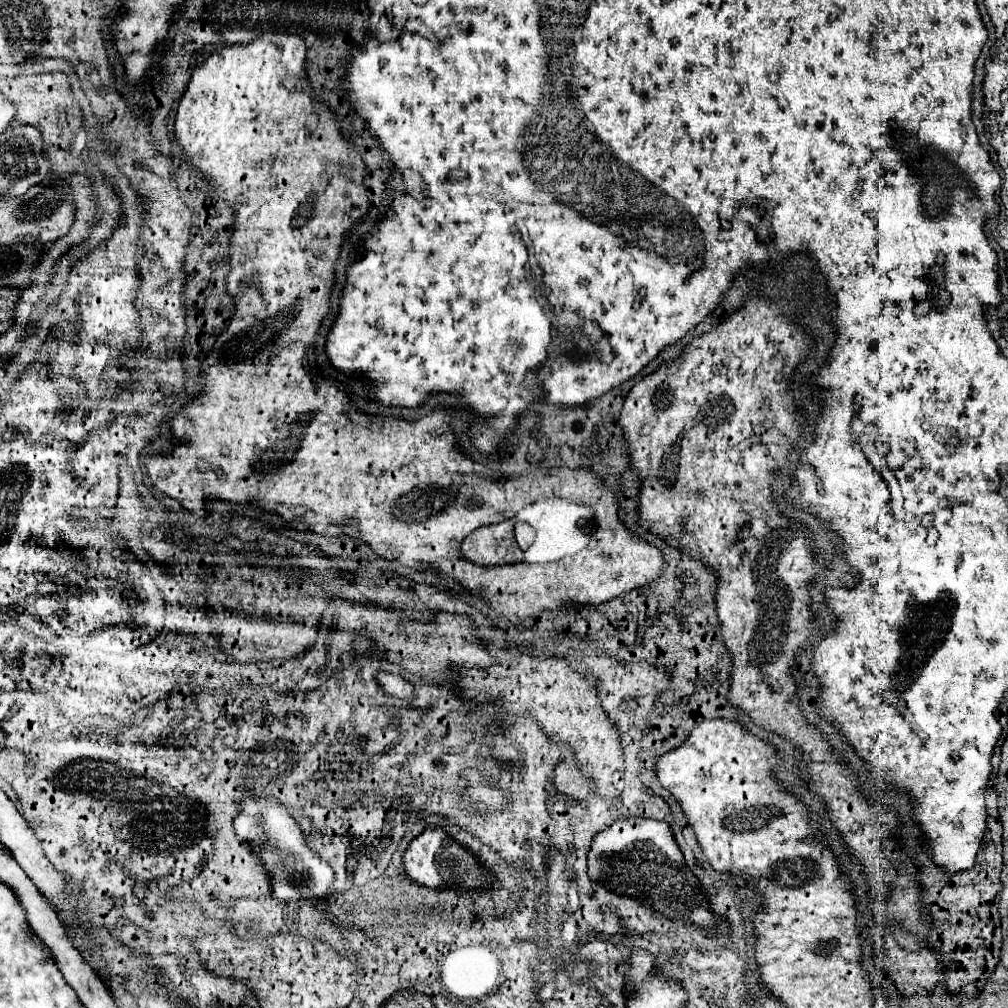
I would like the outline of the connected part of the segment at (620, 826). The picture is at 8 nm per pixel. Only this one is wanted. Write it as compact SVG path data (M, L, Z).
M620 817L610 827L594 835L590 851L586 853L586 861L592 881L606 885L606 889L622 897L634 897L642 901L642 905L662 917L690 921L690 925L698 927L708 939L732 933L730 921L710 909L710 901L706 901L702 883L686 865L674 831L666 821L648 817Z

